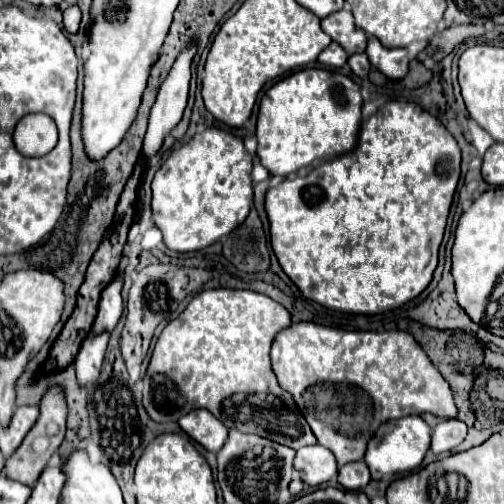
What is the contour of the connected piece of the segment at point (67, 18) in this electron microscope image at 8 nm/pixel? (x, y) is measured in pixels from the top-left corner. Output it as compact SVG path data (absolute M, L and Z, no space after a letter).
M78 5L74 7L68 7L64 11L64 27L68 33L76 33L78 31L78 25L80 25L80 19L82 19L82 13L78 9Z

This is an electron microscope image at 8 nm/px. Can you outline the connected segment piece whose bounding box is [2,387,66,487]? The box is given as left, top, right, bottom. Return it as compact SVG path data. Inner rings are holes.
M50 389L42 403L40 403L40 417L38 423L28 431L28 435L24 437L22 445L18 447L18 451L14 451L14 455L10 455L10 459L6 459L6 467L4 467L4 475L8 479L14 479L18 483L24 483L28 487L34 487L34 483L38 481L40 473L44 471L44 467L48 465L52 453L58 451L58 445L64 439L64 431L66 431L66 401L64 401L64 393L62 389Z

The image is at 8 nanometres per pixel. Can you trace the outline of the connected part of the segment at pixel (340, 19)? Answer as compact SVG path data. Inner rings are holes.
M342 9L322 19L322 29L332 37L332 41L340 43L348 55L362 53L366 49L366 33L354 25L352 11Z

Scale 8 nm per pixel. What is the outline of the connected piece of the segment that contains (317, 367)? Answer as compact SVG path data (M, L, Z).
M300 321L288 325L276 335L270 359L280 387L294 397L318 443L334 453L338 465L360 461L364 457L368 439L384 421L422 413L456 417L450 385L432 365L414 337L406 331L349 331L312 321Z

